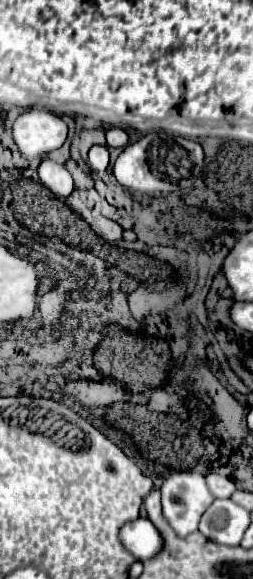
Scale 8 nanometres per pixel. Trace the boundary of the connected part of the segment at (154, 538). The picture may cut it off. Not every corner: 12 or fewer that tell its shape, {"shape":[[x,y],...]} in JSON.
{"shape":[[149,519],[127,521],[119,541],[141,563],[159,555],[163,537]]}

